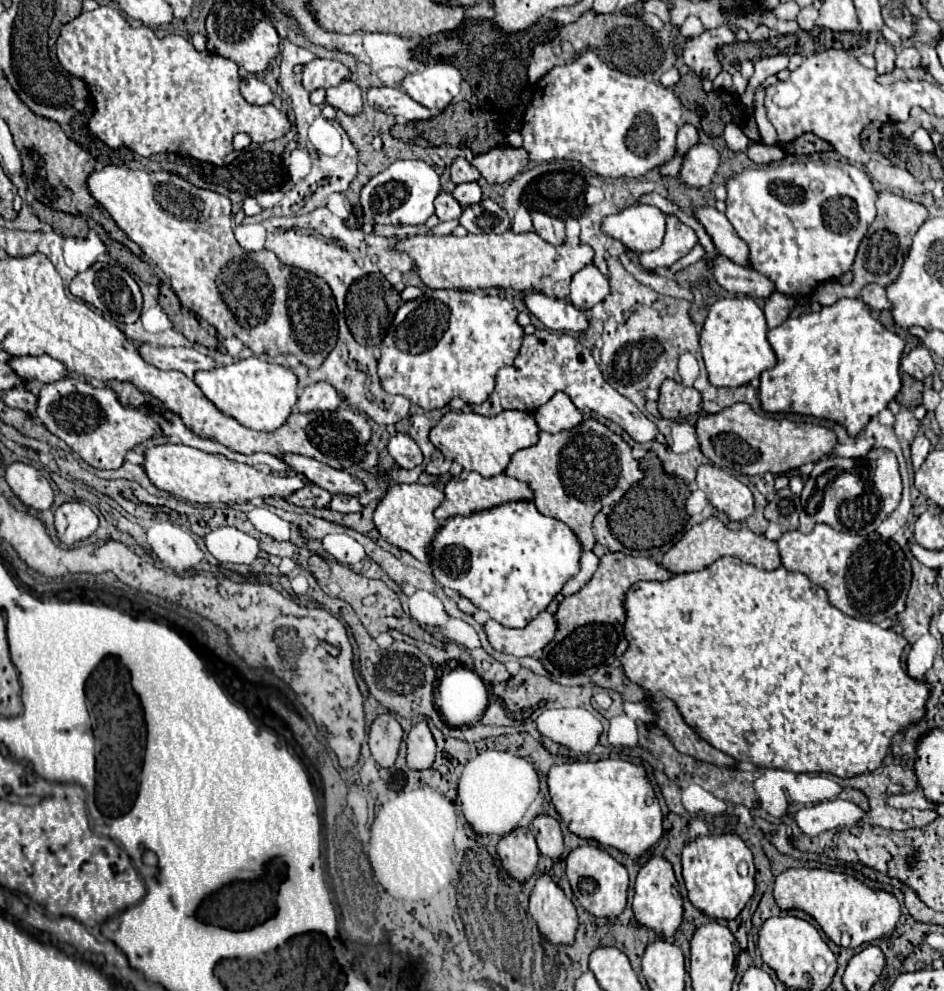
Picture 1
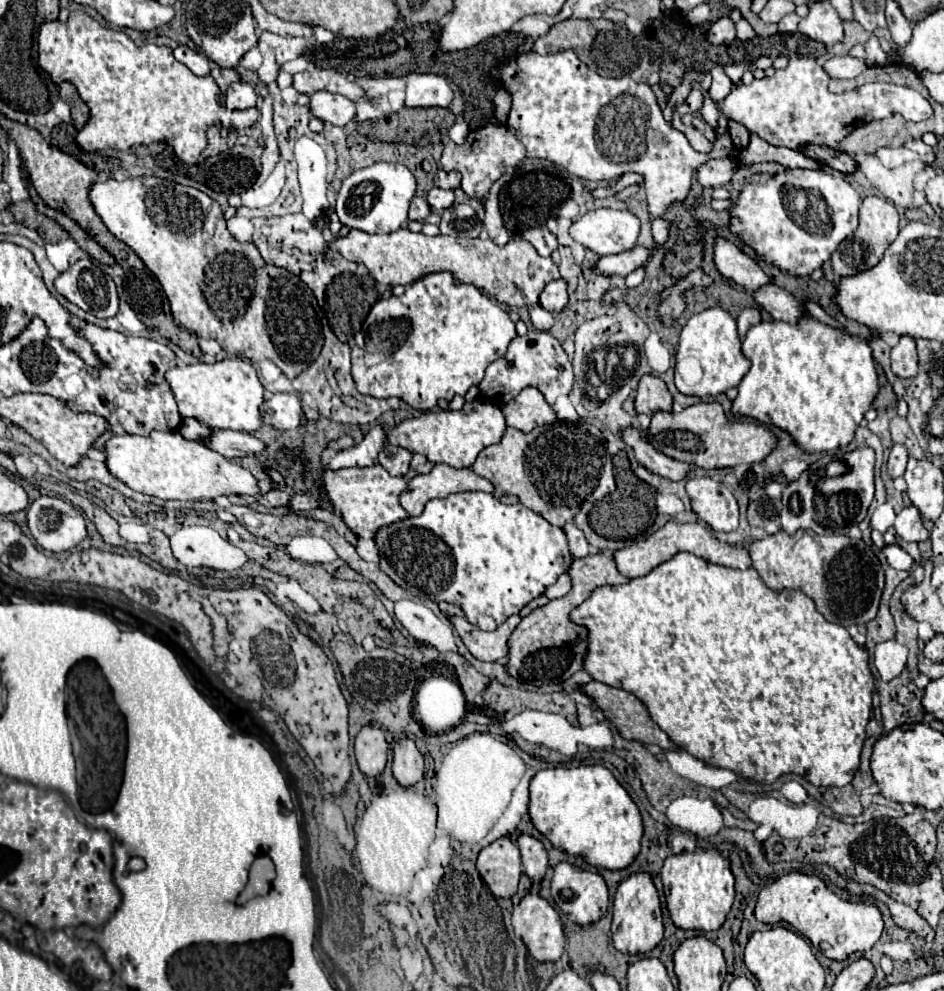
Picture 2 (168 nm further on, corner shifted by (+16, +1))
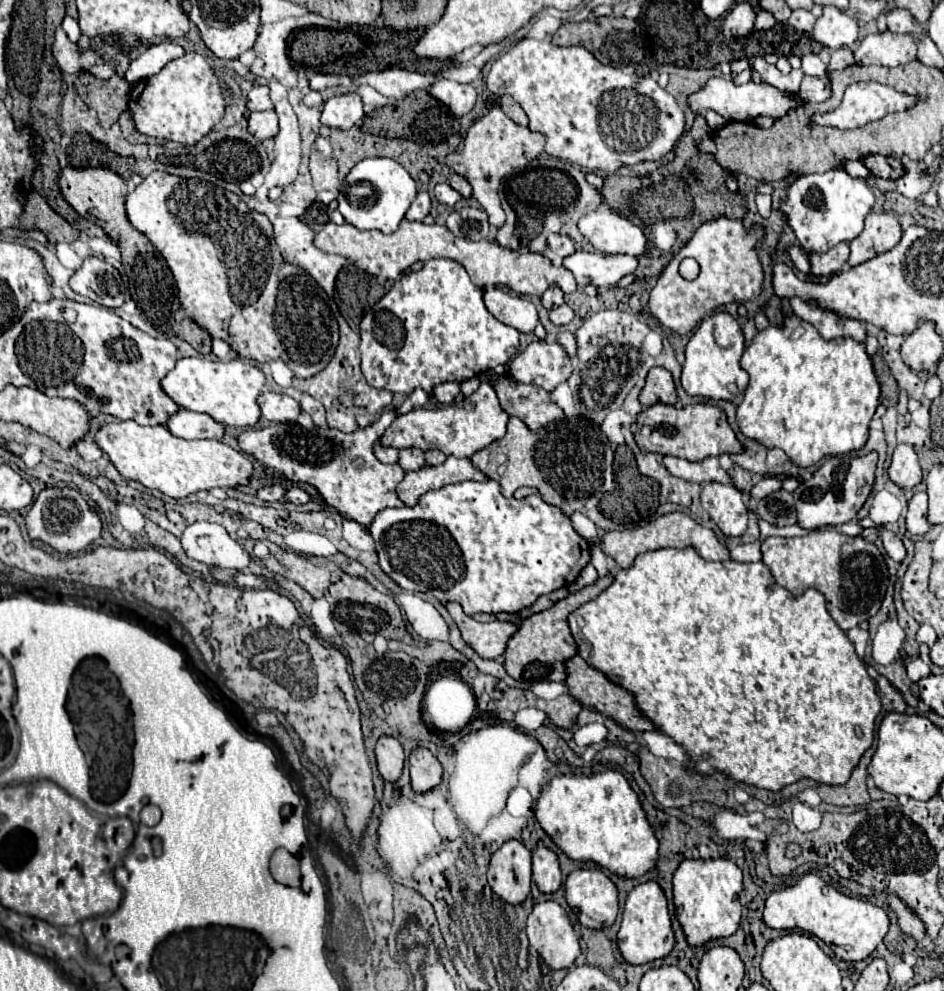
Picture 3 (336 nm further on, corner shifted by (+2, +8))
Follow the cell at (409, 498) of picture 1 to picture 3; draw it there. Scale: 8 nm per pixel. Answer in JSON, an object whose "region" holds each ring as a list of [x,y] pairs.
{"region":[[[272,424],[262,430],[248,428],[238,436],[240,448],[252,454],[266,470],[292,482],[314,486],[328,506],[348,514],[362,526],[370,526],[376,514],[384,508],[404,506],[396,494],[396,486],[406,472],[400,464],[382,464],[372,452],[374,440],[376,434],[370,434],[370,426],[356,430],[354,434],[344,434],[332,428],[316,428],[310,432],[300,424]]]}

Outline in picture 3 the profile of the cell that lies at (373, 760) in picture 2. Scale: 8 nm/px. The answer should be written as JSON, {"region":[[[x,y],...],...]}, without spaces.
{"region":[[[380,736],[376,744],[376,760],[378,760],[378,772],[382,774],[382,778],[388,782],[396,782],[404,766],[402,744],[394,736]]]}

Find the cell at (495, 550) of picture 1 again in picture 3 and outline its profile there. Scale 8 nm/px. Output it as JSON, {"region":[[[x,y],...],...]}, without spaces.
{"region":[[[488,480],[488,482],[458,482],[458,484],[450,484],[450,486],[444,486],[442,490],[434,490],[434,492],[428,492],[420,498],[420,502],[416,506],[404,506],[404,508],[386,508],[382,512],[376,514],[374,522],[370,524],[370,534],[376,542],[376,550],[378,550],[378,556],[380,556],[380,568],[392,578],[396,580],[402,588],[410,590],[410,592],[430,592],[434,594],[440,602],[442,600],[452,600],[452,602],[458,602],[462,604],[464,612],[468,616],[472,614],[478,614],[478,612],[486,612],[486,614],[498,614],[498,612],[508,612],[508,614],[514,614],[526,606],[532,606],[540,596],[544,594],[550,594],[558,588],[564,588],[564,586],[570,586],[580,570],[590,562],[590,544],[572,528],[572,522],[570,518],[558,510],[556,506],[550,506],[546,504],[542,498],[538,496],[526,496],[522,500],[516,500],[516,498],[504,498],[500,494],[500,484],[494,482],[494,480]]]}

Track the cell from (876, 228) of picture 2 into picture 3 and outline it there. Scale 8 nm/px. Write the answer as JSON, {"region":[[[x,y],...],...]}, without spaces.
{"region":[[[878,210],[866,216],[866,226],[858,238],[850,242],[850,266],[872,260],[878,254],[892,250],[902,238],[902,228],[894,212]]]}

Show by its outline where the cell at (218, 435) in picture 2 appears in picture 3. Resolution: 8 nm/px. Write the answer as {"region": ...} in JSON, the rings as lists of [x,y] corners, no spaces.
{"region":[[[180,410],[168,420],[168,430],[172,434],[182,436],[182,438],[210,438],[210,440],[220,440],[224,436],[226,426],[220,422],[214,422],[208,414],[192,412],[192,410]]]}

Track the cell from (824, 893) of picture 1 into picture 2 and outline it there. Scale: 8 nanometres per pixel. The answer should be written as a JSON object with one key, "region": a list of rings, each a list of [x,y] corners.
{"region":[[[796,871],[778,877],[760,891],[754,915],[758,921],[768,925],[776,925],[780,921],[790,923],[796,931],[808,937],[818,951],[836,961],[846,961],[852,953],[864,953],[872,949],[884,927],[876,905],[844,901],[836,897],[822,879]]]}

